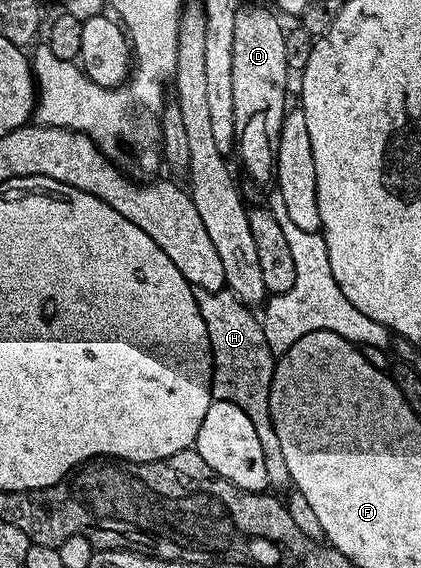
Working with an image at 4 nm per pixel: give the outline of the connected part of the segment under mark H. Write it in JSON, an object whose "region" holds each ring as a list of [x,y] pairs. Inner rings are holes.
{"region":[[[194,288],[194,297],[196,306],[200,306],[200,318],[204,318],[210,339],[211,397],[240,406],[240,410],[244,410],[244,414],[252,418],[252,426],[256,426],[256,435],[260,437],[260,450],[264,450],[268,485],[289,485],[288,466],[284,463],[284,454],[280,454],[280,438],[276,438],[276,430],[270,417],[270,387],[274,377],[276,357],[271,354],[268,342],[264,338],[259,317],[253,316],[255,313],[229,290],[209,292],[203,288]]]}

